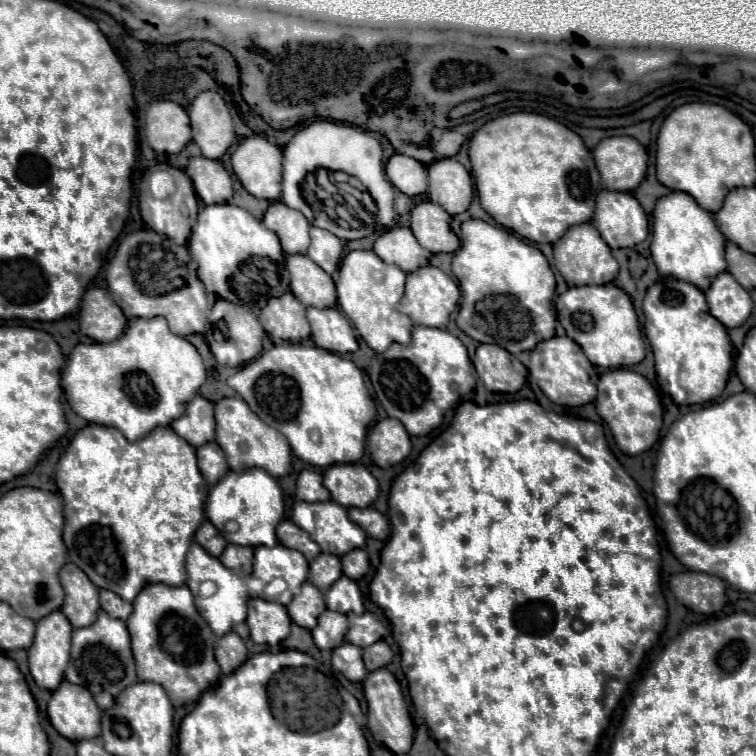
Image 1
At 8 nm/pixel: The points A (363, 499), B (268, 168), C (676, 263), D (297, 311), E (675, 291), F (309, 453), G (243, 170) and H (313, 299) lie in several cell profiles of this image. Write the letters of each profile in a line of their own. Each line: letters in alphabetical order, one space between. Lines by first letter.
A
B G
C
D
E
F
H

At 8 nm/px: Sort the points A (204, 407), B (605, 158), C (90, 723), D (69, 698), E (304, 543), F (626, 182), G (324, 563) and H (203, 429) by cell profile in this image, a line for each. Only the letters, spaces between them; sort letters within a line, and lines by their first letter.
A H
B F
C D
E
G

